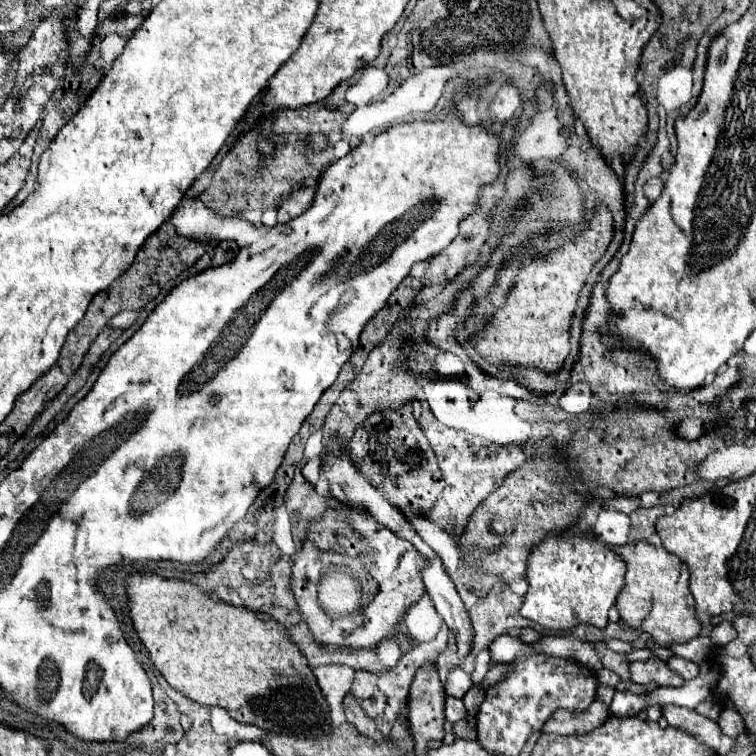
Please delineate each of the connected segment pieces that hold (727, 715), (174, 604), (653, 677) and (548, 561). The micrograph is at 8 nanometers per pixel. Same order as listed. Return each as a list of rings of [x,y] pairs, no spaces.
[[[724,709],[718,717],[718,725],[720,729],[728,735],[728,737],[738,737],[740,733],[746,731],[746,725],[744,725],[744,719],[742,715],[736,711],[736,709]]]
[[[156,573],[130,575],[126,593],[130,601],[128,611],[132,625],[148,649],[154,667],[164,675],[172,689],[200,705],[224,707],[232,719],[258,725],[264,731],[292,733],[296,737],[316,737],[318,733],[330,733],[328,703],[320,693],[316,677],[304,661],[300,649],[288,641],[288,633],[284,633],[280,623],[272,621],[272,617],[218,601],[208,591],[202,591],[192,583],[164,579]]]
[[[652,657],[646,661],[634,661],[630,663],[630,681],[640,683],[640,685],[670,685],[670,687],[680,687],[684,679],[676,675],[662,659]]]
[[[548,533],[548,537],[530,553],[526,579],[530,589],[520,609],[524,619],[530,619],[544,629],[572,629],[580,623],[604,629],[608,625],[608,609],[616,603],[616,597],[624,587],[624,561],[610,549],[610,545],[598,543],[592,535],[586,537],[584,533],[576,533],[566,537],[564,533]]]

